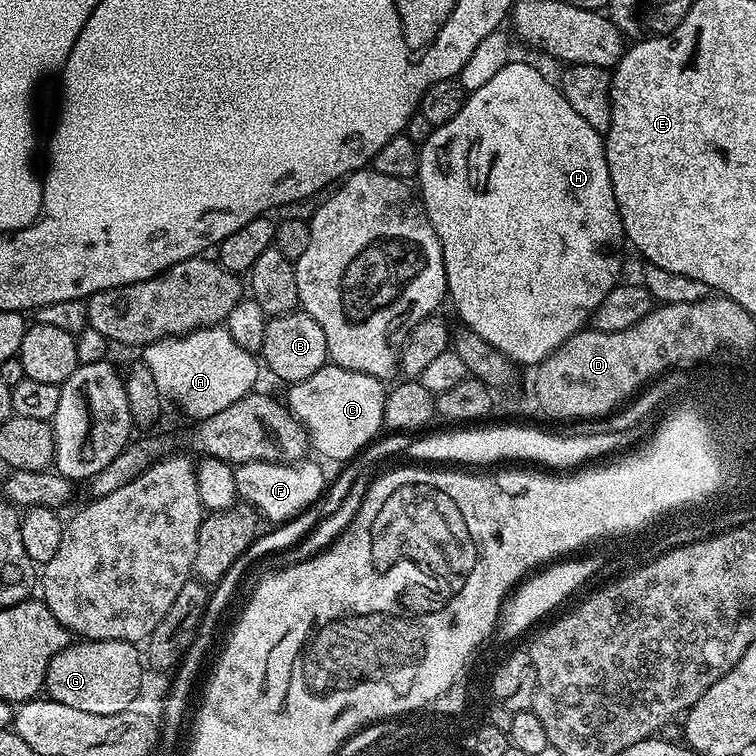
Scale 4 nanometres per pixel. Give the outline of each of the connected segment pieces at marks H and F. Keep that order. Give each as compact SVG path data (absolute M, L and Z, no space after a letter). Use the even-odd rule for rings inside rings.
M509 62L481 89L469 91L462 110L458 110L458 114L454 114L450 122L435 125L430 138L425 144L419 145L419 149L418 196L424 205L430 226L434 226L434 234L438 234L438 242L442 246L448 283L446 296L450 304L452 300L457 314L460 315L459 323L478 334L478 338L482 338L495 352L500 352L507 360L511 360L513 365L535 366L542 363L554 350L558 350L558 346L562 346L573 334L581 331L587 325L584 324L587 320L589 323L595 317L606 296L622 280L620 267L624 264L626 237L610 182L610 170L604 153L604 136L576 113L574 106L570 106L570 102L566 102L566 98L560 93L559 87L553 81L551 84L538 69L531 68L528 64Z
M311 459L297 462L268 463L265 460L251 460L235 467L234 484L237 497L263 514L272 524L289 522L315 504L324 494L328 478Z

